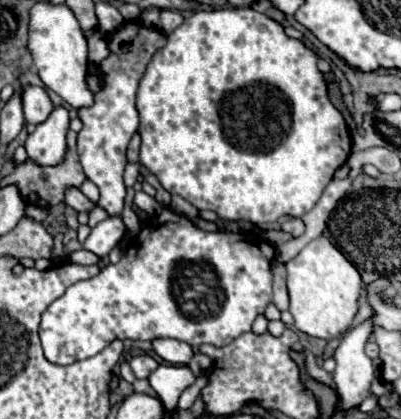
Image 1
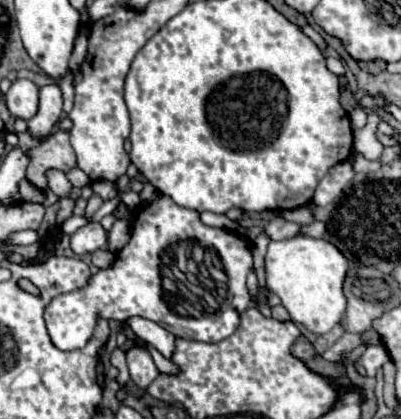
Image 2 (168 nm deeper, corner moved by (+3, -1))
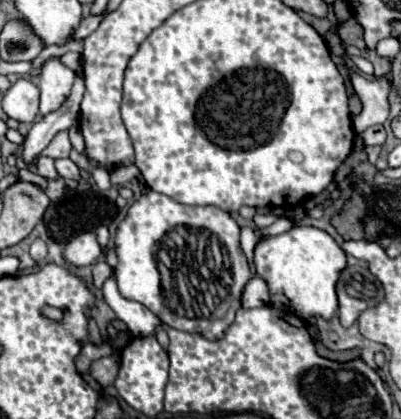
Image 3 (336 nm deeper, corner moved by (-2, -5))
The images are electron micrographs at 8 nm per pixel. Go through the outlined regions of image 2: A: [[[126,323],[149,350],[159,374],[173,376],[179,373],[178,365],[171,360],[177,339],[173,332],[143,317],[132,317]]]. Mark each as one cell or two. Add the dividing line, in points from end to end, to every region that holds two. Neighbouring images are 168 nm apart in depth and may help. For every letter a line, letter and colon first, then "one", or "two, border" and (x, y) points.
A: two, border (146, 347), (151, 345), (165, 358), (170, 359)

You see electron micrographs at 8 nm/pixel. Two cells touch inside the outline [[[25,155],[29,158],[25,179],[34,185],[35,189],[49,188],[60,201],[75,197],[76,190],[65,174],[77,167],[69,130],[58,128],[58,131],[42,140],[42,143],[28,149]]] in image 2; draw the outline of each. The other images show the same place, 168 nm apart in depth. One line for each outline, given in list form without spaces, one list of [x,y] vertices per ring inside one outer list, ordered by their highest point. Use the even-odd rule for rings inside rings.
[[[69,130],[54,131],[47,139],[42,140],[36,147],[25,152],[29,158],[25,179],[35,189],[48,188],[48,171],[57,170],[67,173],[77,167],[77,157],[72,144],[70,144]]]
[[[51,170],[48,171],[47,176],[48,188],[58,197],[58,200],[65,201],[69,197],[75,197],[76,190],[68,181],[66,174],[62,173],[62,171]]]

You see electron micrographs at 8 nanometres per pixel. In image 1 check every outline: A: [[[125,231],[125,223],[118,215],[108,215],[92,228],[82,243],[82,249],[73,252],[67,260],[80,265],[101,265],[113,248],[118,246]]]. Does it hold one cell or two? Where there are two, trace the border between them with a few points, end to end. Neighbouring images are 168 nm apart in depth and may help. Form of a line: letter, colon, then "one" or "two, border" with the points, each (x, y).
A: two, border (82, 249), (88, 249), (104, 260)

